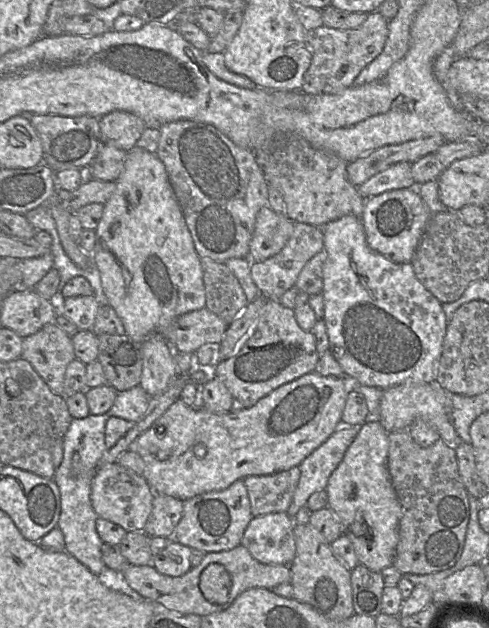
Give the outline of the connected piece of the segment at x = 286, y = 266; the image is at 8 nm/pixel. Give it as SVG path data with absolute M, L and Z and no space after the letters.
M294 222L293 233L276 255L255 262L250 267L251 277L260 294L268 300L278 300L288 289L295 285L304 265L324 247L323 228L300 222Z

